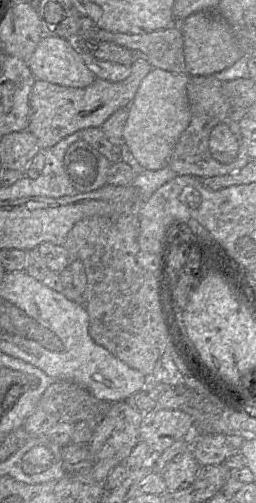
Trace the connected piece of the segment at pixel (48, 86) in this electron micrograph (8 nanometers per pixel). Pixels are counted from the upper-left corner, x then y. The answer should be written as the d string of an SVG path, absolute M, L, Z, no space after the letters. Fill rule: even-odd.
M136 56L130 66L131 73L123 81L110 82L96 78L85 88L65 87L43 80L36 80L29 95L29 125L27 130L37 139L41 149L47 149L65 137L89 127L101 127L117 110L128 108L138 88L153 69L146 58Z

